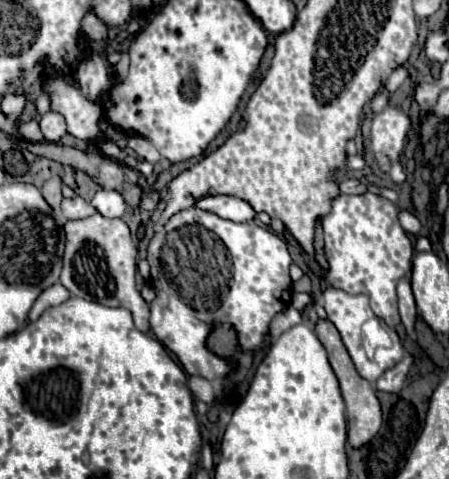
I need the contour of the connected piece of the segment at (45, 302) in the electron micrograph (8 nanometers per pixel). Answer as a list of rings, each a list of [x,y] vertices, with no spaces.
[[[55,283],[51,287],[47,287],[39,297],[37,301],[33,303],[31,311],[29,311],[29,321],[37,321],[39,315],[49,309],[49,307],[55,307],[55,305],[61,305],[69,299],[69,291],[61,285],[61,283]]]

